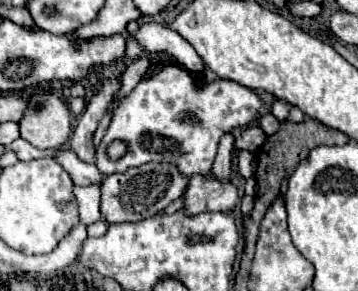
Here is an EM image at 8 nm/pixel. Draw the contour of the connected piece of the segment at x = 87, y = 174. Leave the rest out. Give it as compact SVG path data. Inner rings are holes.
M60 149L56 161L70 173L70 177L72 177L72 181L74 181L76 185L82 185L82 187L94 185L94 183L98 185L100 179L102 179L102 173L98 171L98 167L96 167L96 165L90 165L90 163L82 163L82 161L74 155L74 151Z

